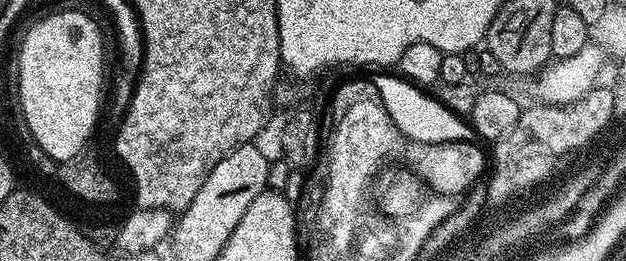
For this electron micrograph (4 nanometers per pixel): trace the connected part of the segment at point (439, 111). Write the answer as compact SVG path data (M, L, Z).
M391 72L376 74L379 75L371 80L371 85L379 91L385 110L405 137L419 143L472 142L476 139L470 123L450 110L438 97L425 94L422 87L400 75L393 76Z

